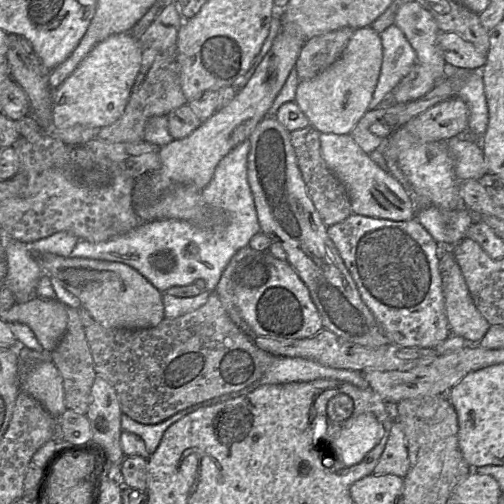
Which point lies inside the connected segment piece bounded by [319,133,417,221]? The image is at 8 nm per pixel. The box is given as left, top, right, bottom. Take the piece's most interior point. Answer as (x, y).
(373, 192)

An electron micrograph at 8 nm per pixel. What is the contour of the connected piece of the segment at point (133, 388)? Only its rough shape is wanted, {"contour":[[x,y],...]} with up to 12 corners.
{"contour":[[215,291],[147,329],[78,310],[122,413],[157,424],[259,380],[275,355]]}

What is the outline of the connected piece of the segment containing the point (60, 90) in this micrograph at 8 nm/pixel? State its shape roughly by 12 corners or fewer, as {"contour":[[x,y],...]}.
{"contour":[[130,32],[53,90],[52,128],[122,115],[141,64]]}

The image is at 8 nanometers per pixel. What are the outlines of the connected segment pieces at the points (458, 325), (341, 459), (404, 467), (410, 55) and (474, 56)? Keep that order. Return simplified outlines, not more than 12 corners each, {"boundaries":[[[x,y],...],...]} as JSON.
{"boundaries":[[[438,245],[451,334],[477,344],[490,328],[455,259]],[[372,414],[359,415],[330,443],[340,466],[353,466],[383,437]],[[392,423],[374,474],[404,478],[409,469],[406,438]],[[394,23],[379,34],[383,59],[369,108],[385,102],[417,62]],[[456,33],[437,43],[453,69],[481,70],[486,55]]]}

